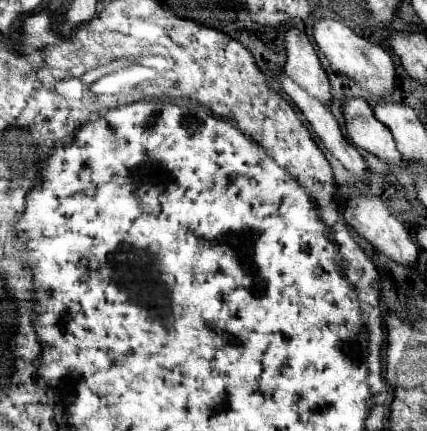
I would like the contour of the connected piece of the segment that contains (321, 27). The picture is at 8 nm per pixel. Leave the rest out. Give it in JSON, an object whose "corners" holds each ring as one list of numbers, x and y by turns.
{"corners":[[318,17,314,21,312,35,320,51,326,55,326,59,338,73,348,75,350,79,360,83,360,87,370,91,374,97,386,97,392,93,392,87,396,85,396,71,390,55,380,45,358,35,352,27,348,27,344,21,336,17]]}

